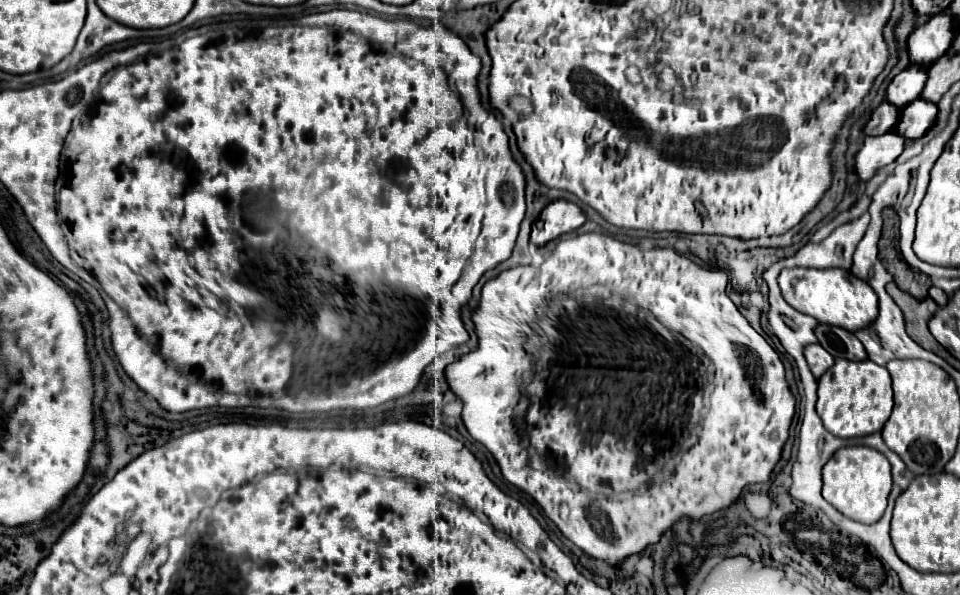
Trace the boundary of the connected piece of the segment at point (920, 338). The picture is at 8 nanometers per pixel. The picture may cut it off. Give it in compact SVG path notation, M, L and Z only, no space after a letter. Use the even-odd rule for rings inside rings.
M891 282L887 286L887 292L891 294L891 298L897 302L897 306L903 310L905 314L905 326L907 326L907 332L909 336L923 348L935 352L935 348L939 348L939 342L931 336L929 328L927 328L927 320L933 316L937 304L931 300L931 302L919 302L915 300L911 294L899 290L895 286L895 282Z

